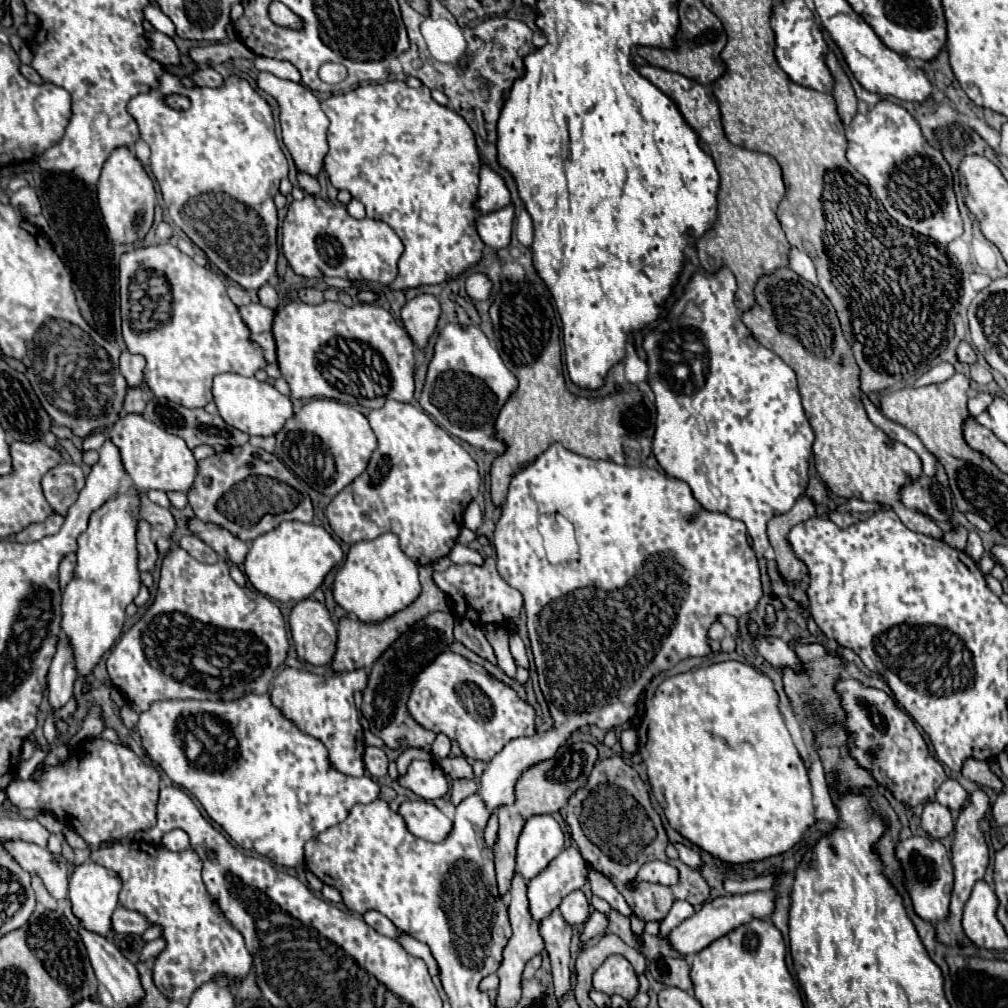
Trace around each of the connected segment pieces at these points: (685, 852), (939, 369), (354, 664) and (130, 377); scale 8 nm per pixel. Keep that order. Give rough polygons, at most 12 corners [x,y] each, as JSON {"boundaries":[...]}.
{"boundaries":[[[675,844],[685,864],[699,868],[701,858],[685,844]],[[947,362],[937,364],[917,380],[917,388],[949,380],[955,370]],[[419,566],[421,596],[379,624],[341,618],[335,674],[371,666],[411,624],[449,612]],[[121,352],[121,374],[137,388],[143,382],[145,358]]]}

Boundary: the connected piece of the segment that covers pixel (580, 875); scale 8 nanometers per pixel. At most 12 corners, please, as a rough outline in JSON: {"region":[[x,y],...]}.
{"region":[[575,846],[527,882],[529,914],[541,924],[587,882]]}

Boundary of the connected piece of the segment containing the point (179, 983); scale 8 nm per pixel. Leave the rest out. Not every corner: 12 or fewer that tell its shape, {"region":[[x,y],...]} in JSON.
{"region":[[93,850],[123,908],[163,928],[153,982],[189,1004],[247,978],[243,936],[207,896],[193,850]]}

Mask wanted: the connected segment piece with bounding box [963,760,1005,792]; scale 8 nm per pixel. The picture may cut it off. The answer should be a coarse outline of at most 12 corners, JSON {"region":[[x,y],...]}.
{"region":[[967,760],[963,776],[1003,790],[1003,780],[991,772],[987,762]]}

